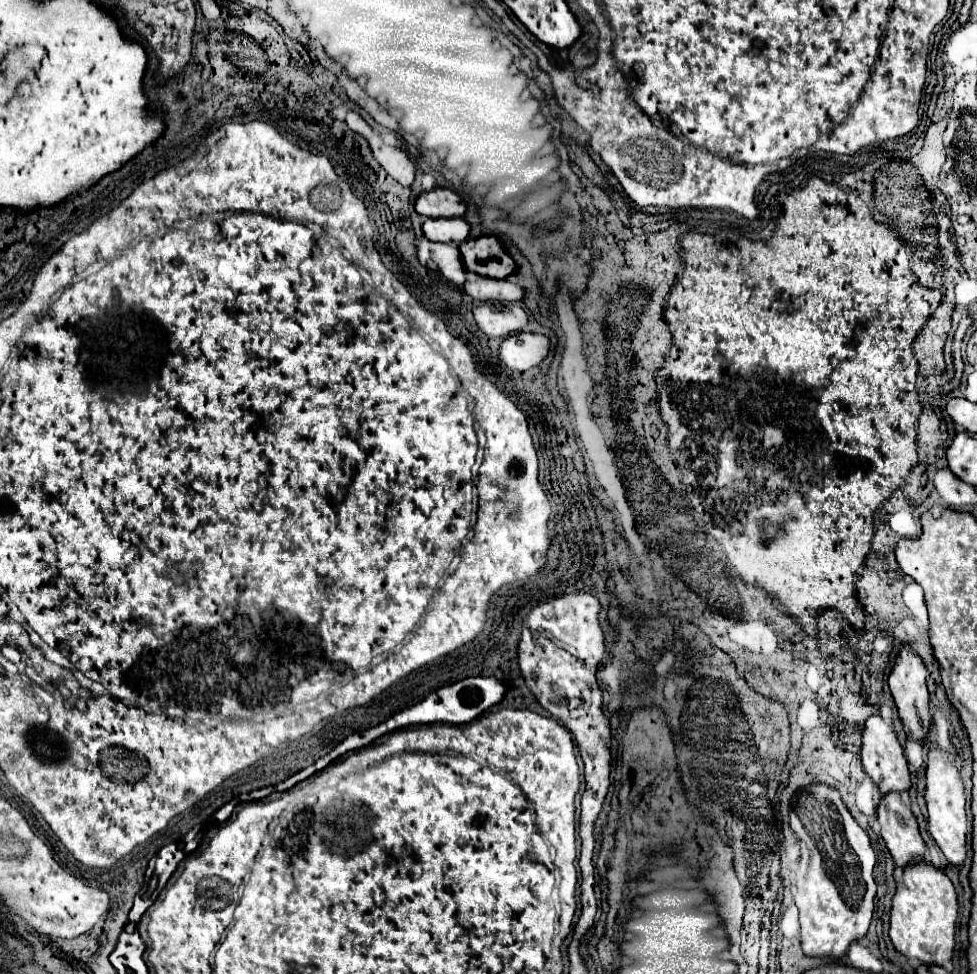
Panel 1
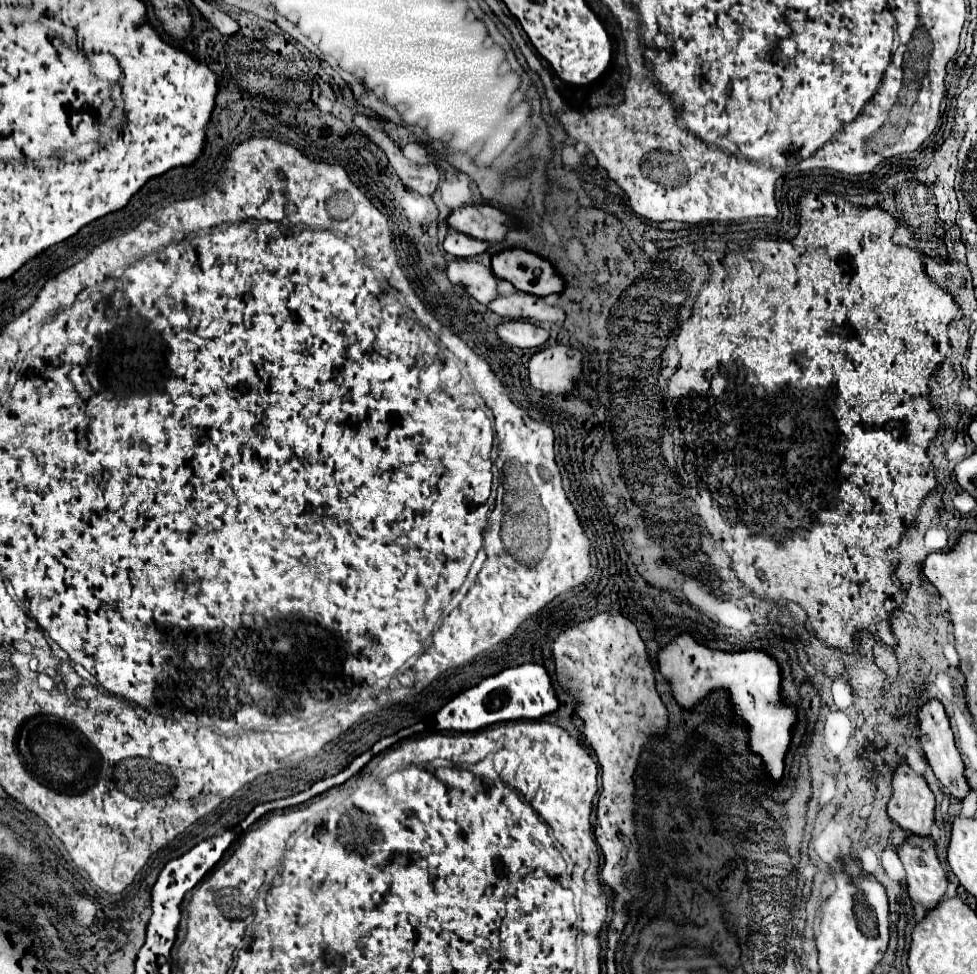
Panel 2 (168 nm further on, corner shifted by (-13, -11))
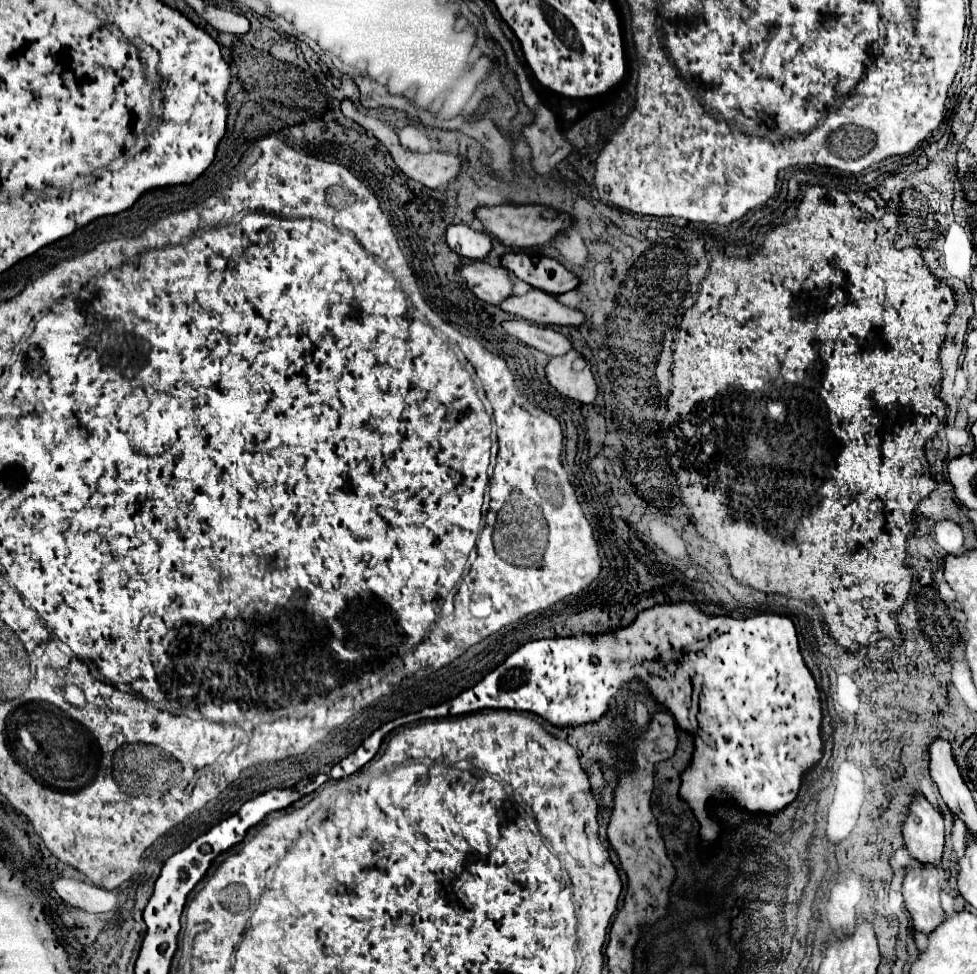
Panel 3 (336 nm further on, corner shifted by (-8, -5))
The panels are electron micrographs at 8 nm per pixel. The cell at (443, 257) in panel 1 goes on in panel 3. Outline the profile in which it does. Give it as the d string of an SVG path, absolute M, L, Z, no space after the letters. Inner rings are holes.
M484 260L466 262L460 266L460 276L478 300L496 306L510 296L512 282L508 278L508 270L502 266L492 266Z

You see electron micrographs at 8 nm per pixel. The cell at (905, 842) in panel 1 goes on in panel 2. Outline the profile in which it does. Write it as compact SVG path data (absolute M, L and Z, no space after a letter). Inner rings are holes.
M911 834L899 848L899 858L907 872L911 902L921 904L925 910L935 908L947 890L947 876L935 848L931 848L931 840Z

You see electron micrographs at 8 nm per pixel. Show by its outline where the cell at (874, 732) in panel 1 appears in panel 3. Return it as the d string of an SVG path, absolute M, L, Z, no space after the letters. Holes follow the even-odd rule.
M920 792L912 794L912 802L902 824L902 836L912 858L922 864L940 862L944 846L944 820Z

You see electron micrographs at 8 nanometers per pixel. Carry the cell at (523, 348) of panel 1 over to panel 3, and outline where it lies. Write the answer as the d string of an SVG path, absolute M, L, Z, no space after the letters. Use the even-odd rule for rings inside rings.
M570 350L566 352L566 356L550 358L544 372L546 372L548 384L556 388L560 394L580 400L584 404L594 402L598 388L596 388L590 364L582 360L580 352Z

